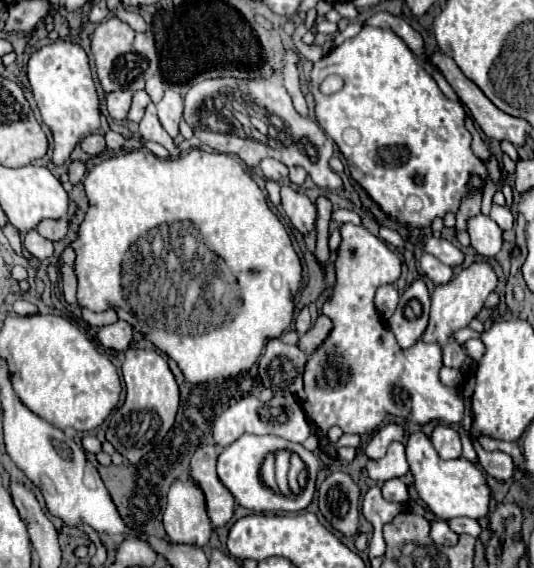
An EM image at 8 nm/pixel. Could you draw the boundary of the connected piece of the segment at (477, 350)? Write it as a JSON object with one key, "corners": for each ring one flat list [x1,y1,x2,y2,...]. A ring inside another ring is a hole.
{"corners":[[471,338,471,340,467,340,467,342,465,342,465,350,467,350,467,354,469,354,475,362,479,362,481,356,483,356,483,352,485,352,483,342,481,342,479,338]]}

